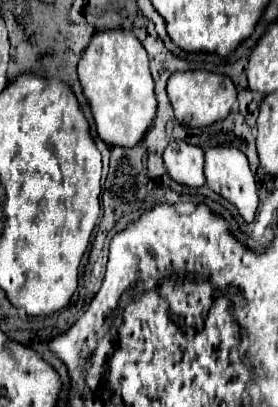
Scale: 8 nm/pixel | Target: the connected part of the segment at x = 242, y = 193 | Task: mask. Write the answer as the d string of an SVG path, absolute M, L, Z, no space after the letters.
M214 146L214 148L208 148L206 150L206 180L208 180L208 186L220 194L222 198L226 198L228 202L232 202L240 216L250 224L256 216L256 208L258 208L258 188L256 188L256 180L254 180L254 174L248 166L248 158L238 150L238 148L232 148L232 146Z

